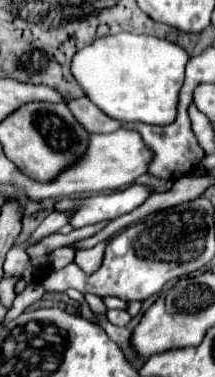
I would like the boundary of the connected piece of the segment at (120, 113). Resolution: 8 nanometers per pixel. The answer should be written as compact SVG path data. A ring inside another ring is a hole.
M118 33L96 39L82 51L76 53L72 59L72 75L84 87L86 95L100 107L106 115L120 119L124 123L152 123L152 125L170 125L178 113L178 93L184 85L184 69L188 63L188 53L168 39L158 39L150 35L136 35L136 33Z

